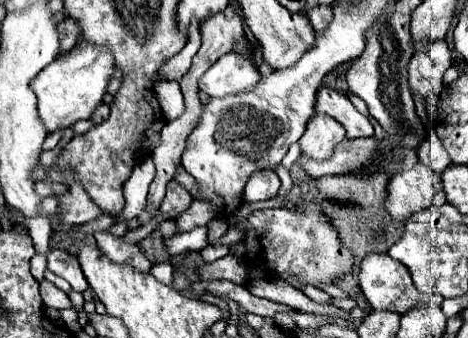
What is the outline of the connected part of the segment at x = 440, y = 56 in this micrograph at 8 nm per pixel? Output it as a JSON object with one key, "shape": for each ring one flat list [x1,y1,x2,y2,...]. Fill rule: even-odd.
{"shape":[[446,41,424,45,408,63,408,85,412,95,422,95,424,101,440,95,444,89,444,71,452,65]]}

